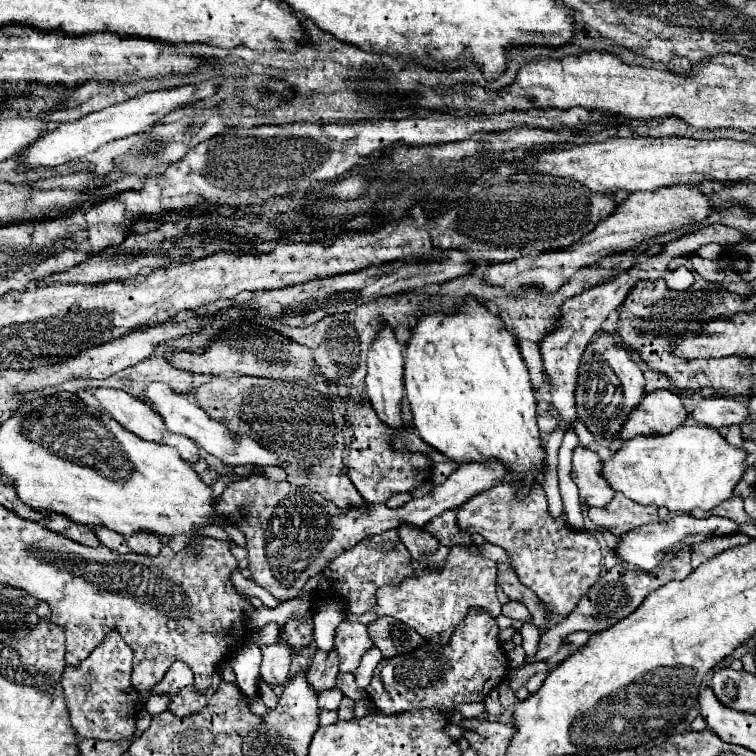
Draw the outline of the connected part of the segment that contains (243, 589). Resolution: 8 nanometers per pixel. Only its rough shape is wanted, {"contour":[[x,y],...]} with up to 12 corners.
{"contour":[[240,560],[230,576],[234,588],[242,596],[256,596],[274,608],[280,602],[264,588],[242,576],[246,560]]}

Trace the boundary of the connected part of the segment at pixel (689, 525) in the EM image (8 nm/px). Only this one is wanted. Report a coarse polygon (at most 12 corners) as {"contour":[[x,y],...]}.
{"contour":[[672,516],[634,528],[616,552],[652,570],[666,552],[738,530],[724,516]]}

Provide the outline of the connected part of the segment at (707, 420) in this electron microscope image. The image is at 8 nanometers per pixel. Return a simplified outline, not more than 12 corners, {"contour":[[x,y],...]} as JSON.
{"contour":[[734,398],[698,400],[690,416],[708,428],[742,424],[748,408]]}

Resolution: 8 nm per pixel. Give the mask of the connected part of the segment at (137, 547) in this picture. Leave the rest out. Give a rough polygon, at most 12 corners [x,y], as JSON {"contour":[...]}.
{"contour":[[152,532],[126,536],[136,554],[156,556],[162,548],[160,536]]}

